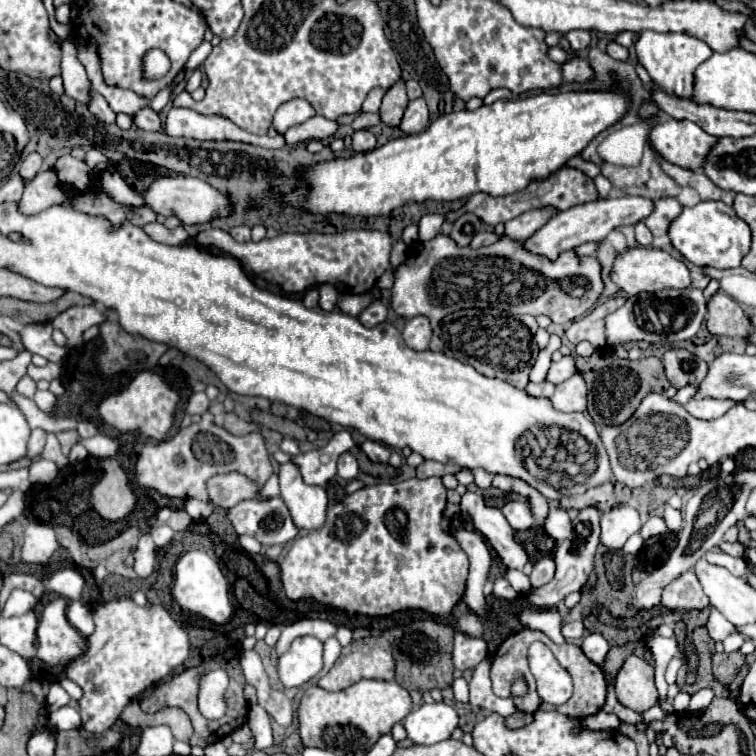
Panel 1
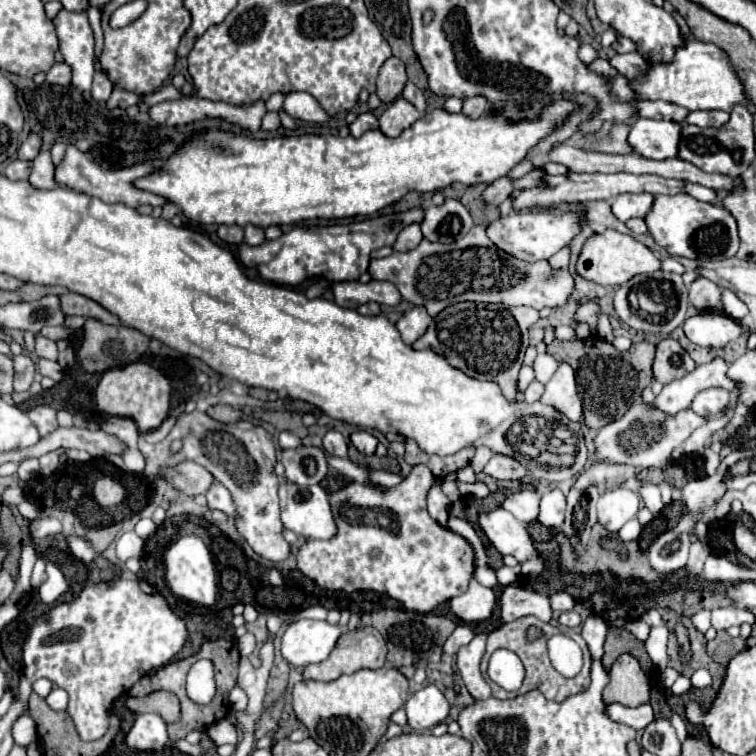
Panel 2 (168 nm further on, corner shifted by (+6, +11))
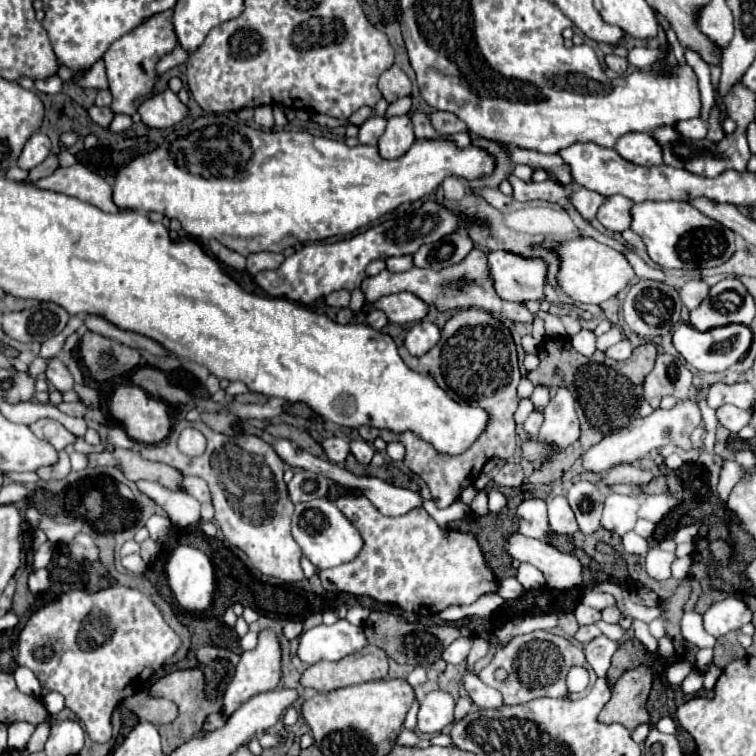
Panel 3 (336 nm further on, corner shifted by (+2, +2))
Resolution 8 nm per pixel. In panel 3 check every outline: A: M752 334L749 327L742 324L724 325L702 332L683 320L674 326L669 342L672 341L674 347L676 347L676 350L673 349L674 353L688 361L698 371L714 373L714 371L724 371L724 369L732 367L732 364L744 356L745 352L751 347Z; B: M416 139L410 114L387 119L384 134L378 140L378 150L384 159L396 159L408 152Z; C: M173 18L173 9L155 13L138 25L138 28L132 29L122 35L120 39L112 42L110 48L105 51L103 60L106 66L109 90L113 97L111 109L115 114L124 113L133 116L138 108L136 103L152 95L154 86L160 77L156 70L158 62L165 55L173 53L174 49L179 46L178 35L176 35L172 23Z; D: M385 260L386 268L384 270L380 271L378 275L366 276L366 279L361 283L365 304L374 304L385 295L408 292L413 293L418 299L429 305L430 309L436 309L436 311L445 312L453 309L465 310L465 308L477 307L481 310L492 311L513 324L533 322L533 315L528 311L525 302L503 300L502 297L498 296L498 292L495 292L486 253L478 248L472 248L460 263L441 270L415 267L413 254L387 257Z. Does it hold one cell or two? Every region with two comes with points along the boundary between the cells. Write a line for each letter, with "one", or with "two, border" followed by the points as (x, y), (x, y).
A: one
B: one
C: one
D: two, border (414, 266), (398, 272), (386, 268)

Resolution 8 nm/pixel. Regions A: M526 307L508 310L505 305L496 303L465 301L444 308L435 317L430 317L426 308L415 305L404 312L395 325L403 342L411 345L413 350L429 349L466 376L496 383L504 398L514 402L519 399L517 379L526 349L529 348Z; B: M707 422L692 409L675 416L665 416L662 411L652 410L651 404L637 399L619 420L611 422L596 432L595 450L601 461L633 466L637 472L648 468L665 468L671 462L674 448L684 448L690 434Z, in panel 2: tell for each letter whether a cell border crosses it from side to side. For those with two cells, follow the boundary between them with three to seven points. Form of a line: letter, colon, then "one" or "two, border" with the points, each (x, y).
A: two, border (433, 317), (425, 332), (411, 345)
B: one

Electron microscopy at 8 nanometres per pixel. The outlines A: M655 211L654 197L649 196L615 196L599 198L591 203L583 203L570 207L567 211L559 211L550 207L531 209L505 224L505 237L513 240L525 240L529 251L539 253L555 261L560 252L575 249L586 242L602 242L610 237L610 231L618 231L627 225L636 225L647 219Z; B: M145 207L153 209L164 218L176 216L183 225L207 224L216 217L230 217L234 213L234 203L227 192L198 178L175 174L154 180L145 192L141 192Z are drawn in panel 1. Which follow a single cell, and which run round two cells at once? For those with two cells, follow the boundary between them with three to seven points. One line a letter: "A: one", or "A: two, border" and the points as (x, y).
A: two, border (556, 211), (541, 226), (525, 240)
B: one

